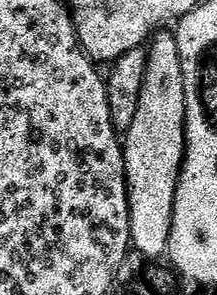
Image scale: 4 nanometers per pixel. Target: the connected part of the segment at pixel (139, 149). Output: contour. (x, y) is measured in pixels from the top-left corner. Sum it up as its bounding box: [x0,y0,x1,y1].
[122,29,189,259]

